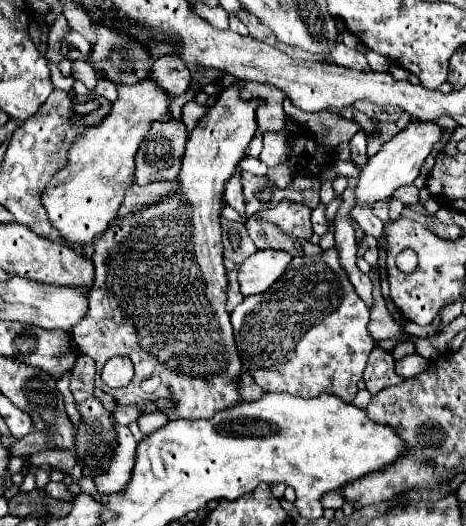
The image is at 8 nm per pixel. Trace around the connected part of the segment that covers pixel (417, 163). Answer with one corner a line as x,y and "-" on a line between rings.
409,122
397,136
393,136
389,142
381,146
381,150
369,158
367,166
361,170
359,184
355,190
357,202
363,202
371,208
377,200
387,200
395,188
413,184
413,180
419,176
419,168
425,162
425,158
433,152
435,144
443,140
447,130
439,126
437,122

